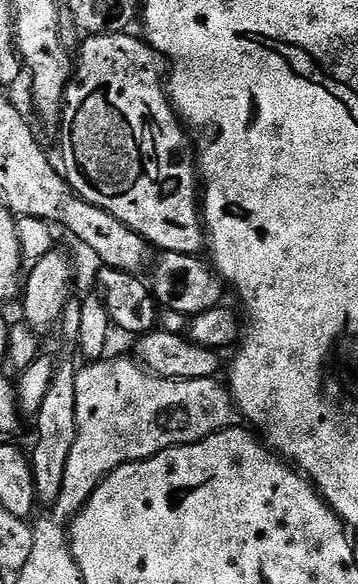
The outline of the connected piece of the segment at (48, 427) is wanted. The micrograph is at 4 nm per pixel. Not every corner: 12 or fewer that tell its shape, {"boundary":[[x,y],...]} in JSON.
{"boundary":[[60,361],[29,450],[40,503],[54,504],[77,440],[77,376]]}

